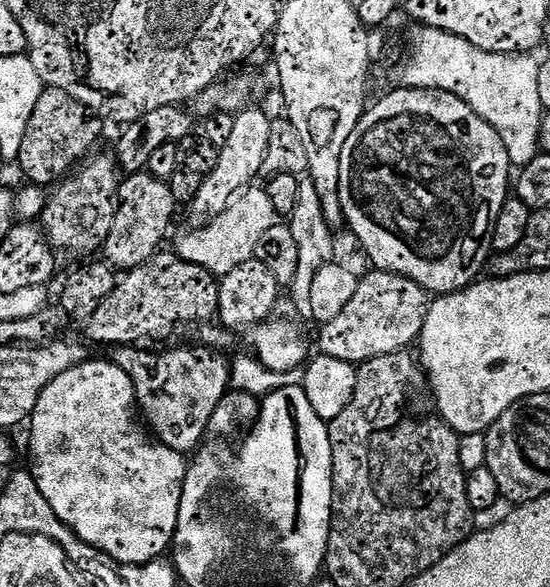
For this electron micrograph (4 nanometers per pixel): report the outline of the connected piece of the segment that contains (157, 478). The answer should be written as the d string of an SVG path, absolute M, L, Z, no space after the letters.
M89 359L80 365L75 365L70 371L62 371L62 375L58 375L58 379L54 379L54 383L50 383L42 391L30 418L31 425L32 466L30 466L30 472L35 487L38 491L42 491L46 503L50 503L50 507L54 507L54 515L58 515L58 519L62 519L62 523L66 523L66 527L70 527L76 532L78 539L82 539L91 549L102 551L119 565L145 565L163 558L169 552L172 537L178 527L178 511L182 503L182 491L188 474L189 462L186 460L185 454L174 451L161 441L153 439L149 430L138 420L134 383L130 379L130 375L126 375L126 371L122 371L122 367L115 365L111 359L104 359L104 361Z

